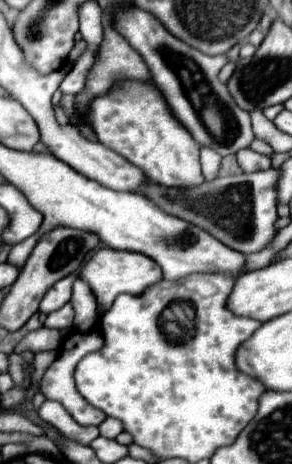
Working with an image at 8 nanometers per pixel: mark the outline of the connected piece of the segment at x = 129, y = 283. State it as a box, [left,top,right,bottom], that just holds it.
[79,248,163,312]

